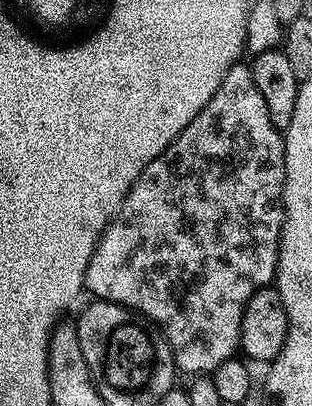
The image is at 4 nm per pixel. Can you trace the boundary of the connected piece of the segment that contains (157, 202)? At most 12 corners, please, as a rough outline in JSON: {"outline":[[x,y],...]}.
{"outline":[[247,62],[134,181],[87,294],[177,372],[275,280],[284,137]]}

